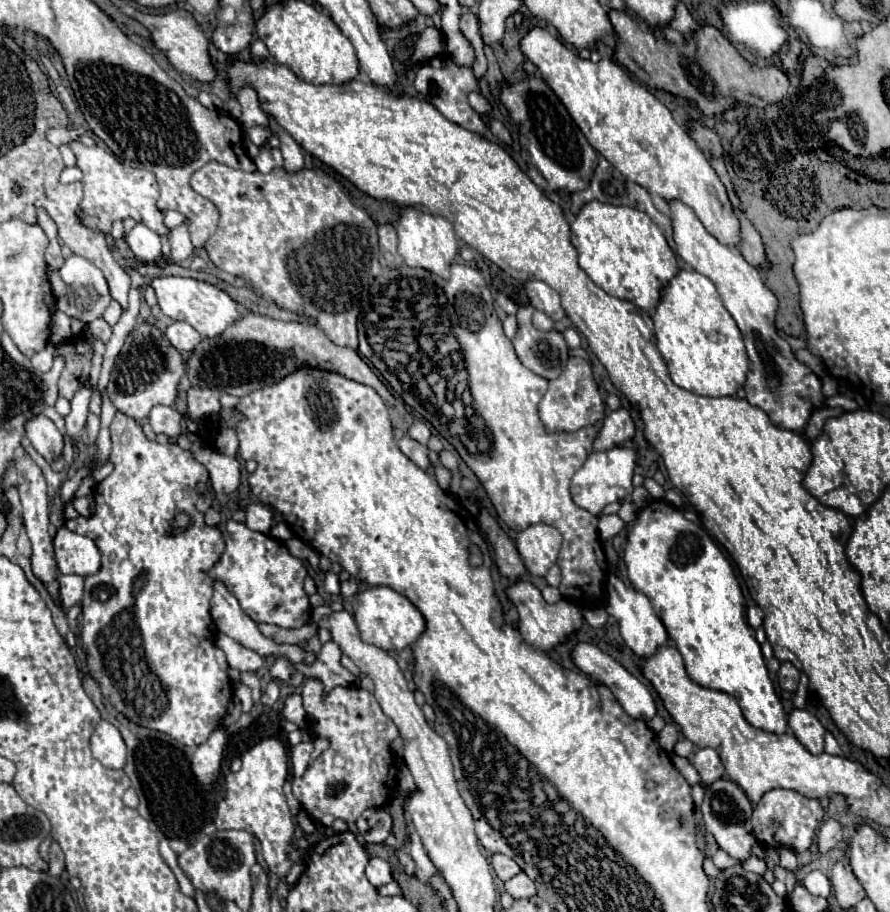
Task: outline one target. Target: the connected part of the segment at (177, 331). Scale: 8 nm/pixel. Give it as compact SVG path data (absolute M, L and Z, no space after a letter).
M178 321L168 325L166 337L170 339L170 343L176 349L180 349L184 353L192 353L196 343L200 343L200 339L202 339L202 335L194 327L190 327L188 323L178 323Z

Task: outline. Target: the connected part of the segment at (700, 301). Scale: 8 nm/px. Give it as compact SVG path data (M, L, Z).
M682 269L662 287L660 303L652 313L658 349L668 365L672 381L696 395L736 395L748 373L748 355L742 333L722 305L714 283L694 269Z

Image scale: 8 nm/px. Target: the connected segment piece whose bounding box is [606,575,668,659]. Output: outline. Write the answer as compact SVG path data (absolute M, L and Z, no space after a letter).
M610 575L606 581L606 611L608 611L608 615L616 617L618 625L620 625L620 635L622 635L624 643L632 649L634 655L646 659L646 657L652 657L658 647L666 645L666 641L668 641L666 627L656 617L648 597L644 593L634 591L632 587L626 587L616 575Z

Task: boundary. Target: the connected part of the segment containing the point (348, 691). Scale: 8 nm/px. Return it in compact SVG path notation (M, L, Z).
M306 679L302 697L314 735L326 737L330 747L314 767L308 767L302 777L292 781L292 793L322 825L332 825L334 819L354 823L364 809L384 805L396 787L398 771L390 743L398 737L398 729L382 713L376 697L362 687L334 687L324 691L320 679Z

